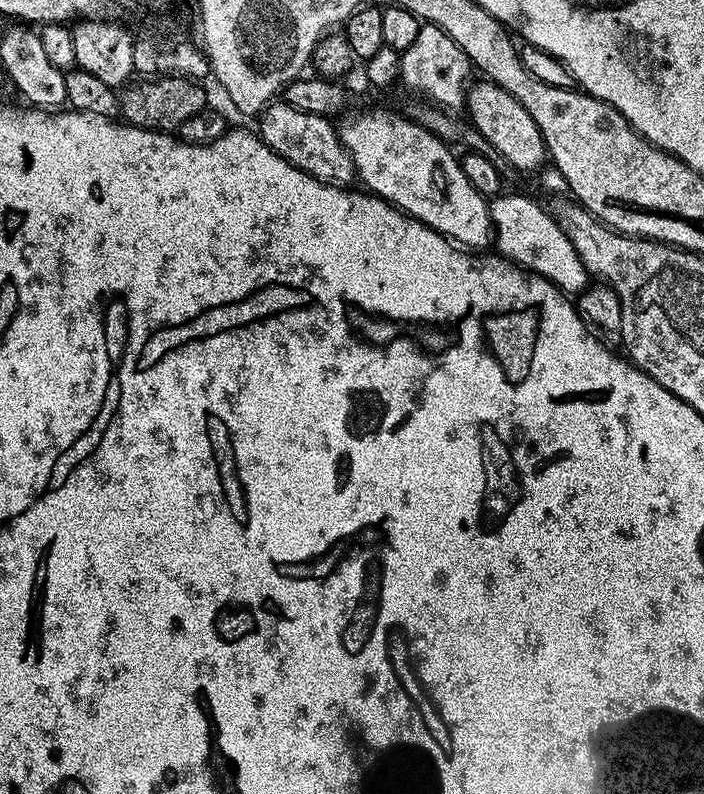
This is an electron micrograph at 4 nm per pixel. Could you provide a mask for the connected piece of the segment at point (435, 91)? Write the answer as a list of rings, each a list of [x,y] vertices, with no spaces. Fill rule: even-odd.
[[[427,22],[421,23],[418,38],[414,38],[414,46],[410,46],[400,56],[399,79],[404,80],[406,87],[425,92],[444,108],[465,107],[470,81],[473,79],[472,72],[474,73],[472,61],[454,42],[454,38],[447,36],[438,26]]]

